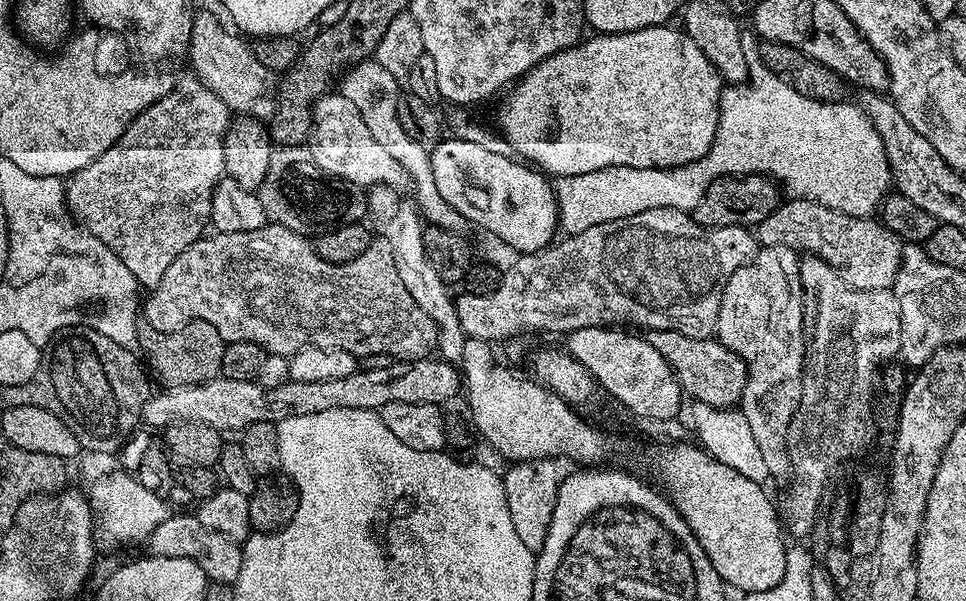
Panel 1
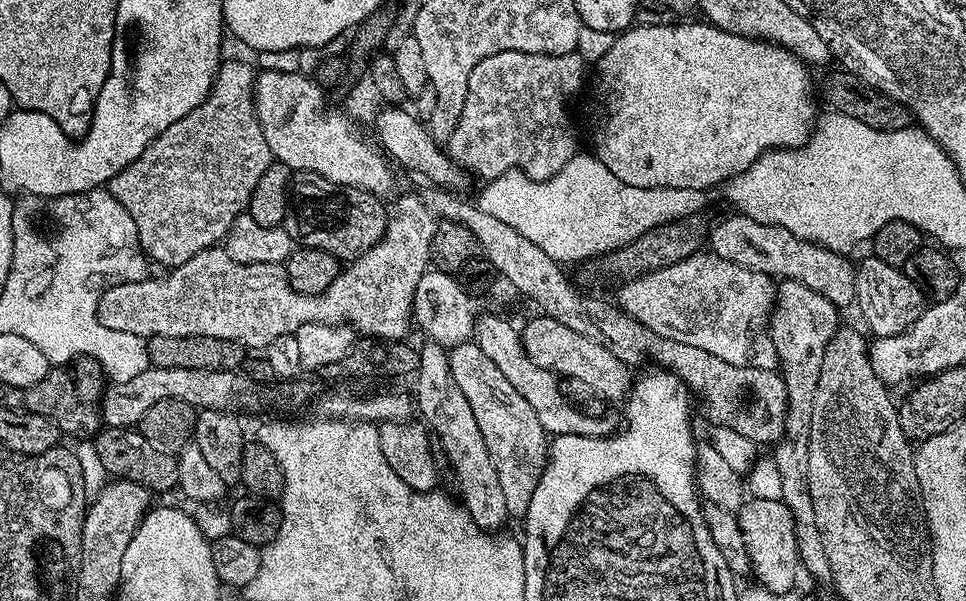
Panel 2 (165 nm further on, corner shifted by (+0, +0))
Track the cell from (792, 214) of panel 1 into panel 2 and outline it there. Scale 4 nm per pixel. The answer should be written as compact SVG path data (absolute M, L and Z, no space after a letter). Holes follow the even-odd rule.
M731 215L718 221L713 228L711 225L706 236L707 247L718 258L726 258L726 262L753 268L773 278L802 282L802 286L818 290L822 298L837 306L851 305L855 301L856 270L847 255L832 252L821 244L811 244L809 240L790 234L790 230L785 228L754 222L754 218L749 216Z

